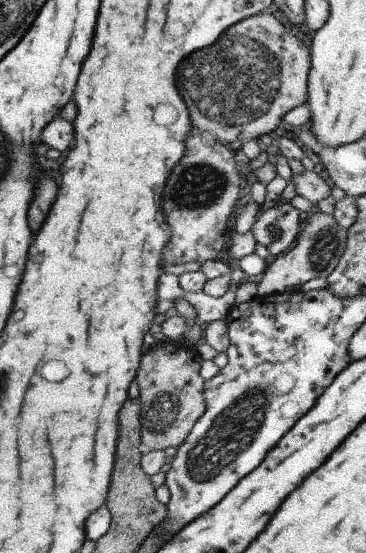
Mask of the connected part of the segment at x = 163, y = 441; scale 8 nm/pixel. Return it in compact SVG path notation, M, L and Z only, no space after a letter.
M179 340L158 342L140 356L135 373L141 403L139 434L141 443L149 450L177 448L202 415L204 380L198 374L201 360L194 346Z

